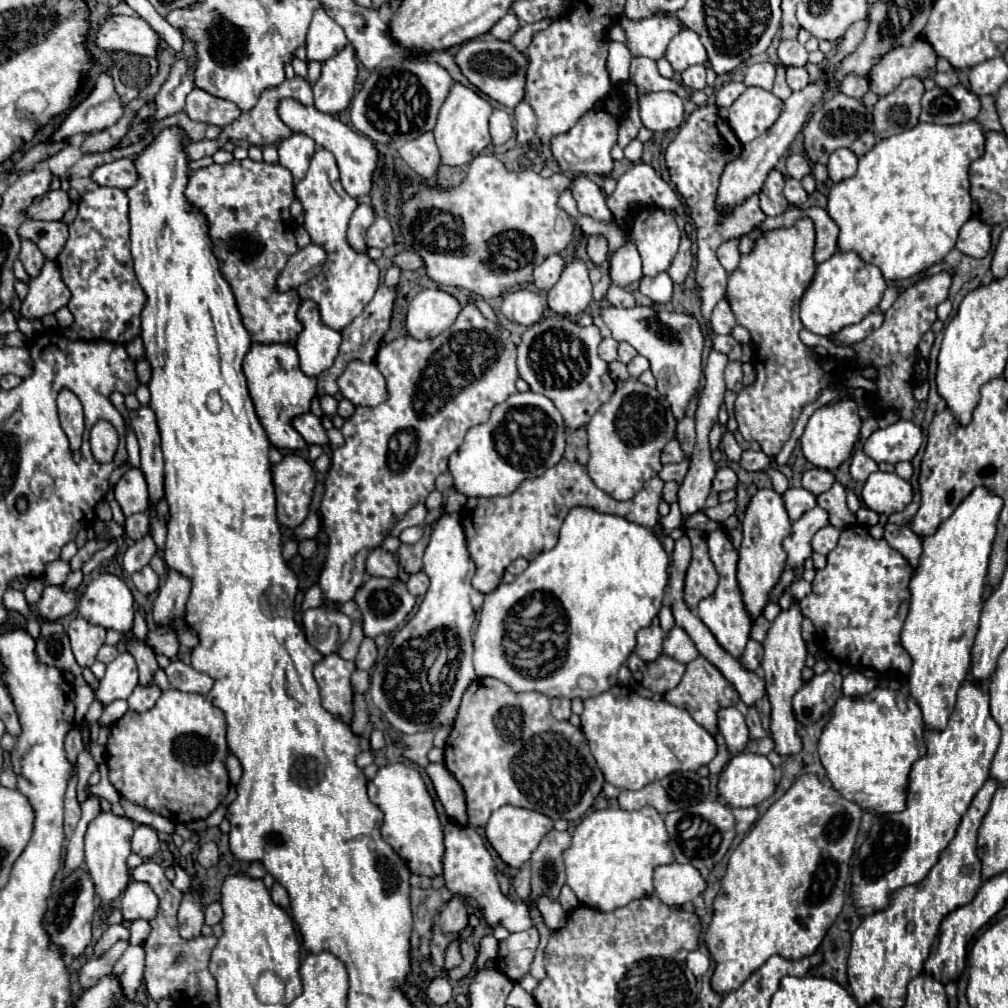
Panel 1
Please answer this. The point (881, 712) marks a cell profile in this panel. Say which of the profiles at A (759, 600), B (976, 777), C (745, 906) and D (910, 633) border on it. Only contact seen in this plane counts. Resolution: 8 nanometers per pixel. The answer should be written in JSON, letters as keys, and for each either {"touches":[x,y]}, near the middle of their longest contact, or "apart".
{"A":"apart","B":{"touches":[908,780]},"C":{"touches":[844,797]},"D":{"touches":[919,708]}}

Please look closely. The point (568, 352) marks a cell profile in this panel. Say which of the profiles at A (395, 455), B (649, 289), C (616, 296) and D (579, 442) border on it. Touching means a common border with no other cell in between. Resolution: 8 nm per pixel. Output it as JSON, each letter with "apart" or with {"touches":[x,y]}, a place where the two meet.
{"A":{"touches":[516,360]},"B":"apart","C":"apart","D":{"touches":[575,429]}}

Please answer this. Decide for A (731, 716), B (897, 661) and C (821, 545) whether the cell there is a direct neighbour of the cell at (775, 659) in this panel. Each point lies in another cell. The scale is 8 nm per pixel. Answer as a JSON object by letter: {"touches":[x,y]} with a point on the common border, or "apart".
{"A":"apart","B":{"touches":[800,610]},"C":"apart"}

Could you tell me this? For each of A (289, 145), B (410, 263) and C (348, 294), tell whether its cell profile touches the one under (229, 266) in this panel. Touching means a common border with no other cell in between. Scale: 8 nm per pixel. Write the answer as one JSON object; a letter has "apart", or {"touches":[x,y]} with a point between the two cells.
{"A":{"touches":[288,171]},"B":"apart","C":{"touches":[294,191]}}

